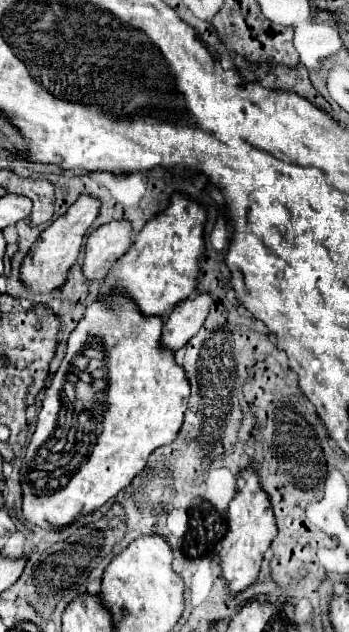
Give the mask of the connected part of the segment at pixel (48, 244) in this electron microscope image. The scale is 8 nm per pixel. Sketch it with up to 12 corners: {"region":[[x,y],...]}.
{"region":[[82,195],[20,265],[32,293],[66,283],[100,201]]}

